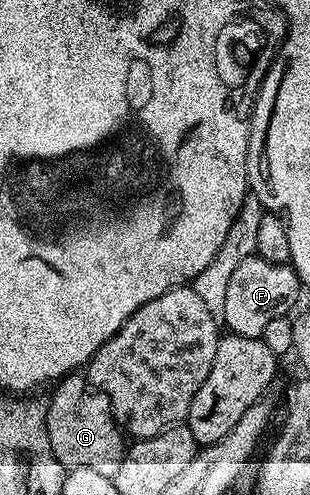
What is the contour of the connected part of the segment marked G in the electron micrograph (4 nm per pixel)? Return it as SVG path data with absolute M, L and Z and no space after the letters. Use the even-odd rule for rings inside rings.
M71 373L57 380L54 396L48 399L46 428L50 452L66 469L92 469L95 473L113 476L120 469L124 454L123 432L120 430L110 402L93 390L82 373Z

